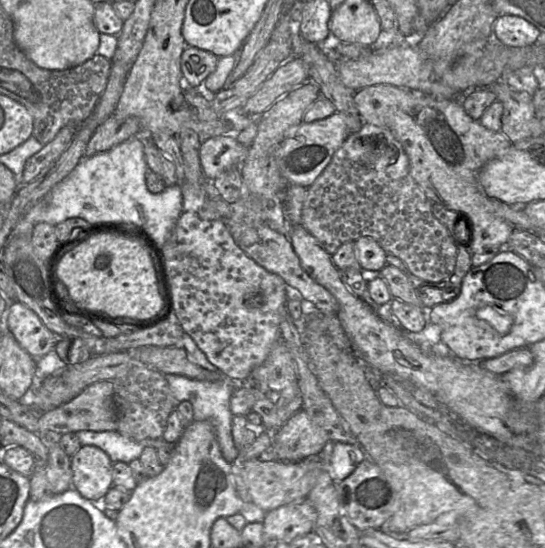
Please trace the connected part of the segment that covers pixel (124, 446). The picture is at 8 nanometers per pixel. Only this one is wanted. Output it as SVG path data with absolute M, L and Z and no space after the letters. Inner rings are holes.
M79 431L76 432L82 446L94 445L105 451L113 463L130 463L139 459L145 447L158 449L167 441L163 437L136 442L130 440L118 431Z

